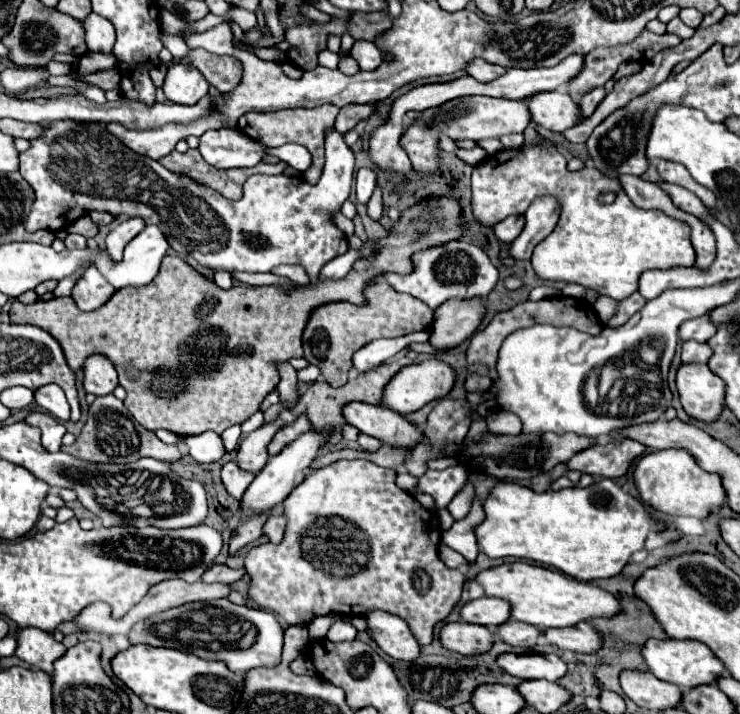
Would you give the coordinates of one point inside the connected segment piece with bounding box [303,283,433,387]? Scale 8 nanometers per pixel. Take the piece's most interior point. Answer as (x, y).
(334, 332)

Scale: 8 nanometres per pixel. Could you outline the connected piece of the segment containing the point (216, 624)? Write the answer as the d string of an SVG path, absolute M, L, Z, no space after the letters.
M211 599L187 603L139 621L129 633L129 643L171 647L207 661L223 661L231 671L245 673L253 667L275 667L281 663L283 629L269 611L233 605L227 599Z

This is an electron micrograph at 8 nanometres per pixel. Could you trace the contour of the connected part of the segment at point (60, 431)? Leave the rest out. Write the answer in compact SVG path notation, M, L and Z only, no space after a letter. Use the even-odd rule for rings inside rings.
M29 413L25 419L23 419L27 425L33 425L33 427L39 427L41 429L41 441L45 443L47 451L59 451L61 447L61 437L65 435L65 427L55 421L51 415L47 413Z

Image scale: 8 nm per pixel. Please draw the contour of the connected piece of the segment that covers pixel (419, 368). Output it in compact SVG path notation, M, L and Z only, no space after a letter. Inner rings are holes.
M431 359L431 361L417 363L417 365L407 365L399 371L399 375L395 375L395 379L391 379L391 383L387 383L387 391L383 391L381 407L397 411L399 415L415 413L417 409L421 409L429 401L445 397L451 391L453 381L455 381L455 373L447 363Z

